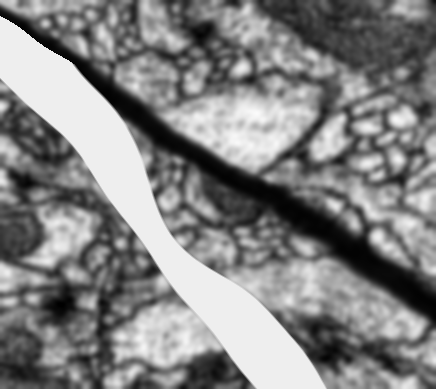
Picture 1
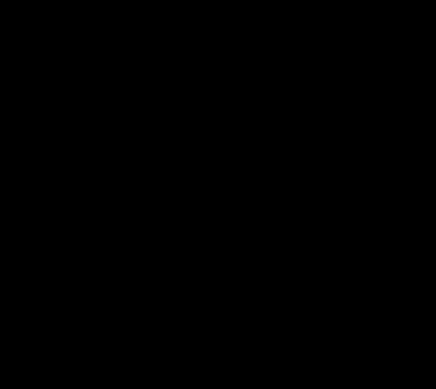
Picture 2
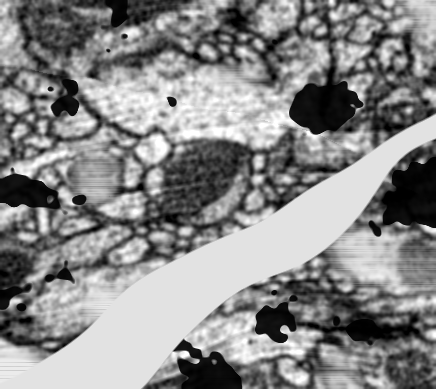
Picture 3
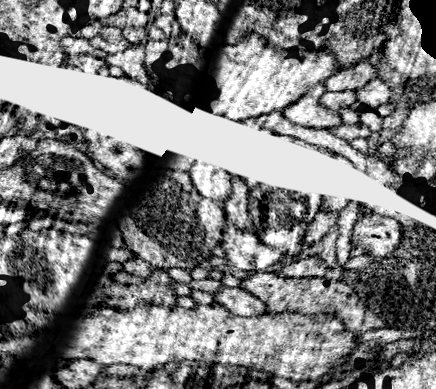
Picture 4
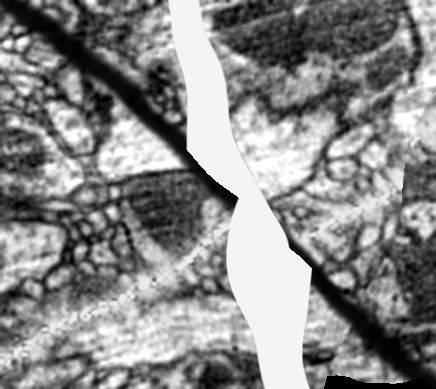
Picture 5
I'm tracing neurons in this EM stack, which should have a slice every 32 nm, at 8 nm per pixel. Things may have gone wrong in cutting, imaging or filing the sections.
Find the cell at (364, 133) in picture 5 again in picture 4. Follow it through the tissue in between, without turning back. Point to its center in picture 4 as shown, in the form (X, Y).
(350, 79)

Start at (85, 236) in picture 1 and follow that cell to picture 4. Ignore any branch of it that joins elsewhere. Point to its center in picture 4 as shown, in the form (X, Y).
(43, 267)

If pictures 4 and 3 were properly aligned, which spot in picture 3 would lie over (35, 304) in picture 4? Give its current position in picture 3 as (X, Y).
(425, 291)

